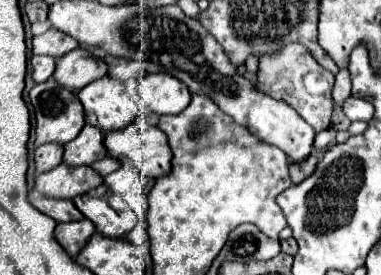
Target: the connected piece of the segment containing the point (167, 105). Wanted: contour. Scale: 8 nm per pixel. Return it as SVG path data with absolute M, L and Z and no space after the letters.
M146 74L138 84L138 94L150 108L160 116L180 114L188 102L190 92L184 82L172 78L170 74Z

